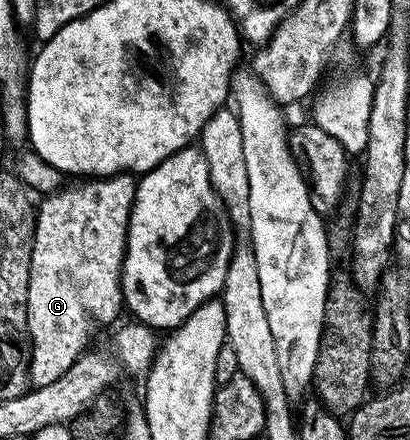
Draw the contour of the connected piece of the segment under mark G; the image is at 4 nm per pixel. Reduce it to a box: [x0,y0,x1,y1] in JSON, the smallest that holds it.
[28,173,137,386]

